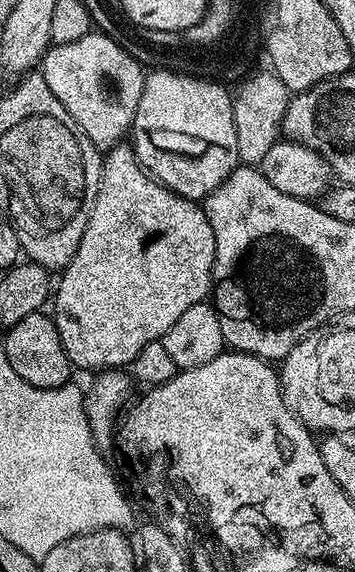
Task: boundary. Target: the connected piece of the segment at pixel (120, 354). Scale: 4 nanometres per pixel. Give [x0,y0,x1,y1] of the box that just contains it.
[54,145,214,372]

